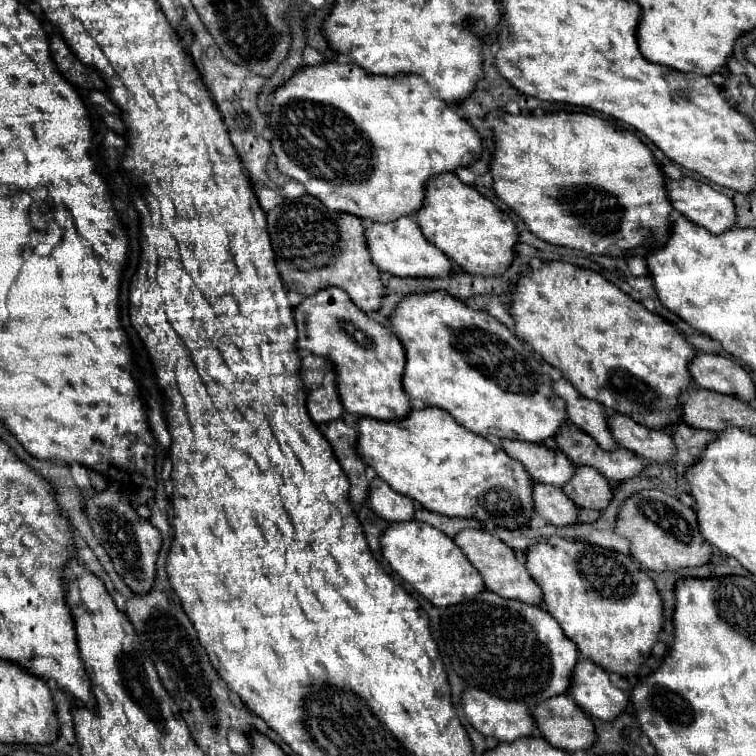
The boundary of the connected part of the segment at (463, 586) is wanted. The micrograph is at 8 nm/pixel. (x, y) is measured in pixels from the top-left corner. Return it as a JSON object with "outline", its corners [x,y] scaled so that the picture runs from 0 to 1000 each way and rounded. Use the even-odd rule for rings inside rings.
{"outline":[[[517,692],[504,708],[504,724],[507,737],[515,742],[520,755],[525,755],[536,769],[541,769],[575,803],[591,803],[620,795],[644,779],[639,763],[623,747],[623,742],[615,739],[618,734],[610,729],[610,724],[602,721],[597,710],[565,692]]]}

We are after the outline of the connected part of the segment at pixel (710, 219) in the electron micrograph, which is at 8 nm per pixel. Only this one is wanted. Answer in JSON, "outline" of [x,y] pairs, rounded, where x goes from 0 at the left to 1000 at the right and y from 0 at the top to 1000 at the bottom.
{"outline":[[[903,234],[901,239],[882,237],[880,247],[888,258],[890,274],[911,292],[948,311],[972,300],[975,282],[970,266],[962,258],[914,234]]]}

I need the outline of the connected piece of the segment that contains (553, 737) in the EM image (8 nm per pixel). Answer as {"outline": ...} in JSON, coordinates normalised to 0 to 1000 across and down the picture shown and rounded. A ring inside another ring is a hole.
{"outline":[[[737,919],[718,927],[708,940],[708,954],[716,972],[739,991],[769,993],[790,980],[787,959],[776,943],[758,927],[755,919]]]}

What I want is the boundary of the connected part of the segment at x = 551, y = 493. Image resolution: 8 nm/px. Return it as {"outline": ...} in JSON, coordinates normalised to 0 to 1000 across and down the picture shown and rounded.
{"outline":[[[708,639],[710,679],[731,694],[763,694],[766,671],[742,649],[742,644]]]}

